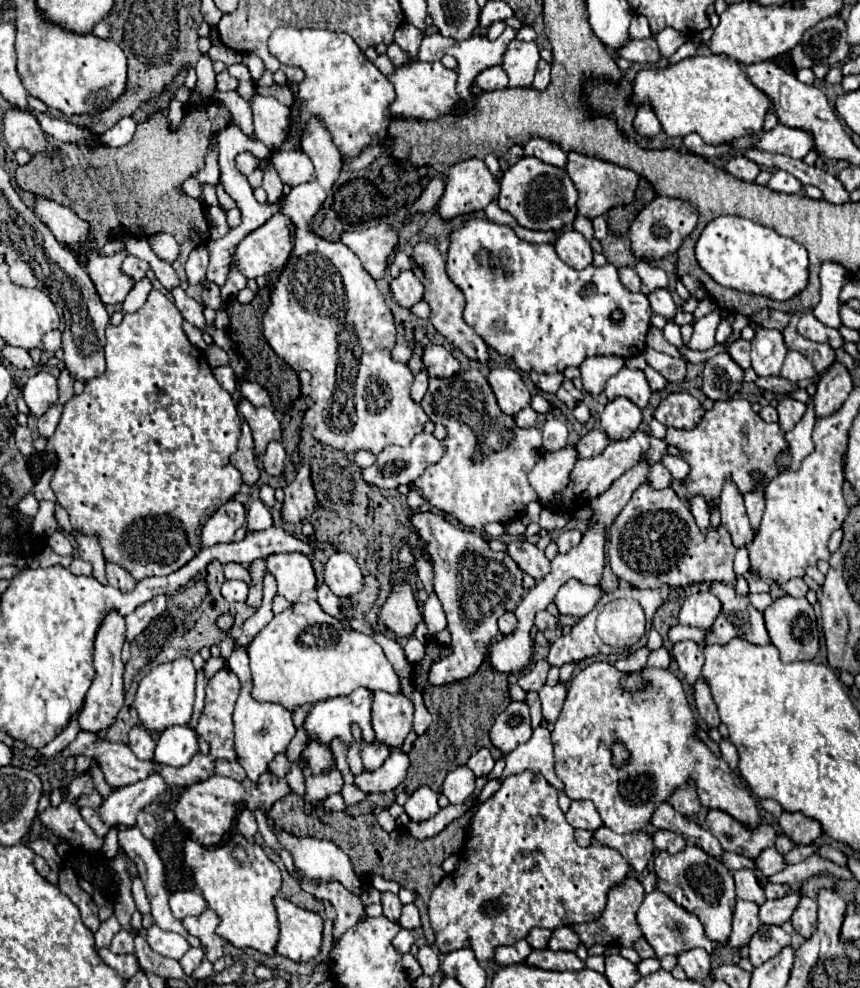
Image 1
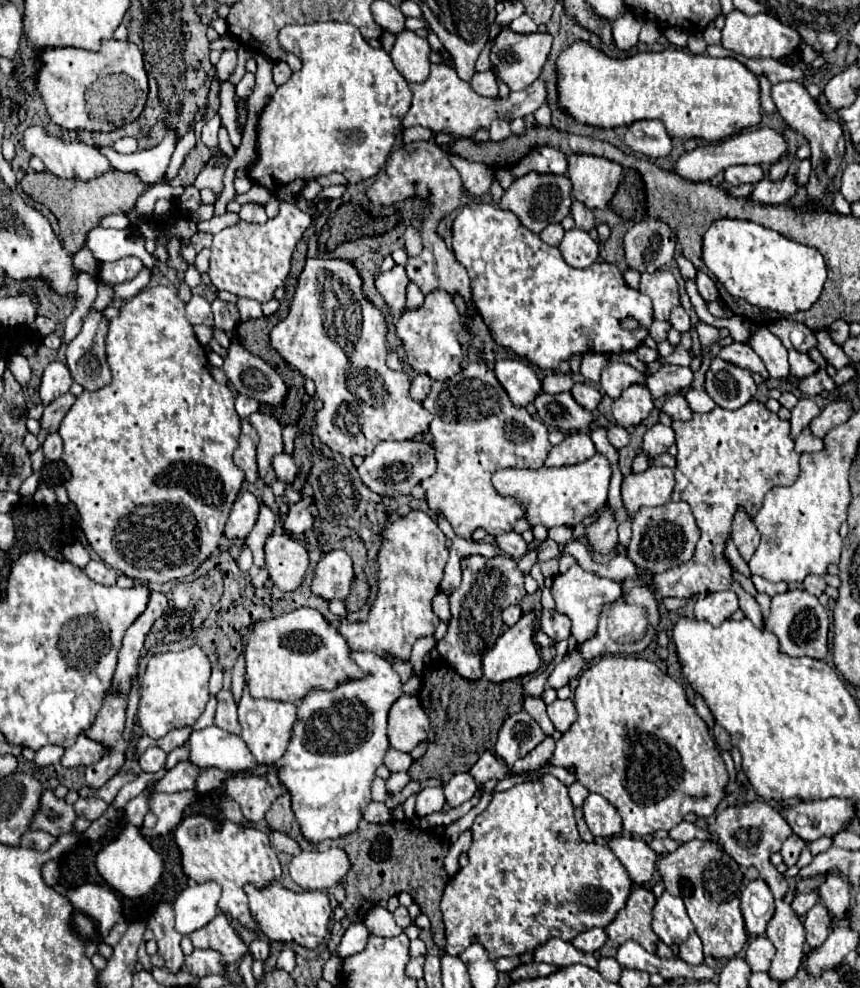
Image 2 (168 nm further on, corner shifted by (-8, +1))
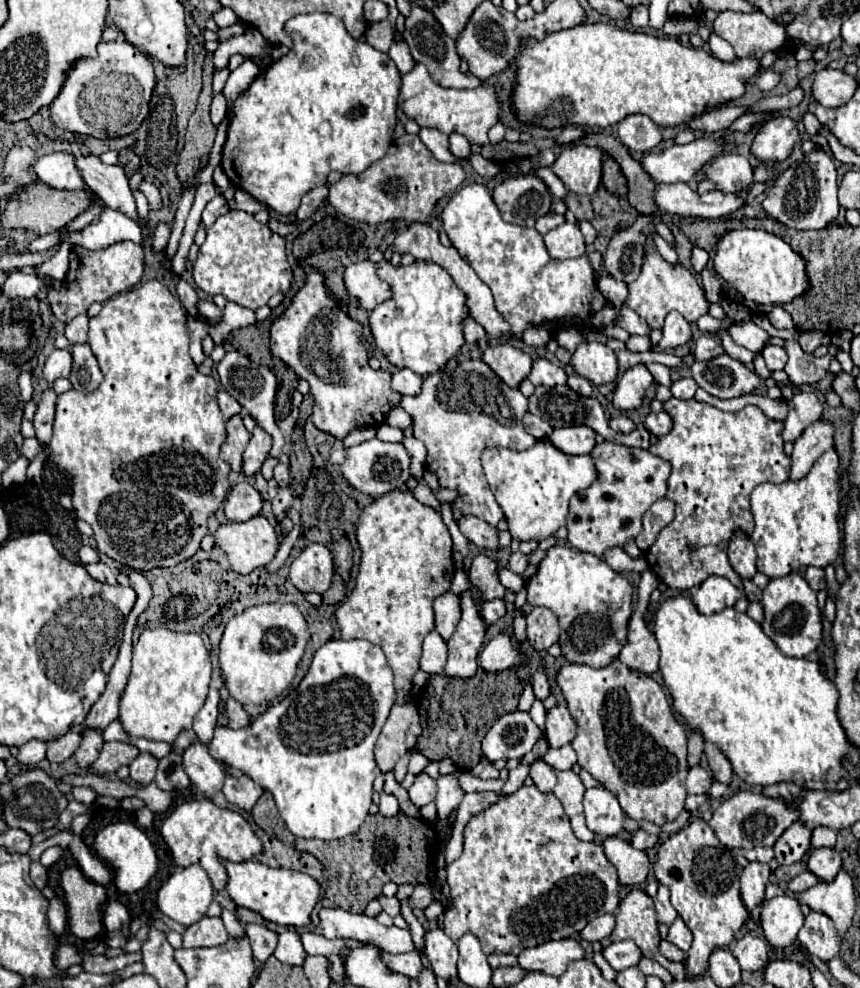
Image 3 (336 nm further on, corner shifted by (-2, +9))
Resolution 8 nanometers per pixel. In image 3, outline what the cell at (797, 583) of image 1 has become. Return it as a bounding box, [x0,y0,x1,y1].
[804,567,826,591]

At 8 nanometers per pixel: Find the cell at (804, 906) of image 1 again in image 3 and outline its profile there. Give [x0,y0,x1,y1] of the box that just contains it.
[798,911,840,961]

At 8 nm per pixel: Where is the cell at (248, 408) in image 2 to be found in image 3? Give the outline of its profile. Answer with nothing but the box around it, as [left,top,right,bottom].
[218,389,242,419]

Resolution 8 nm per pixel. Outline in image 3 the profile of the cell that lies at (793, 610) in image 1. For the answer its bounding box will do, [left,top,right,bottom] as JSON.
[764,573,822,657]

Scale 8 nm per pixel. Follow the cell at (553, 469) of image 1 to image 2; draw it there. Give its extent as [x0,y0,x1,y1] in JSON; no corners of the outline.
[546,433,596,467]

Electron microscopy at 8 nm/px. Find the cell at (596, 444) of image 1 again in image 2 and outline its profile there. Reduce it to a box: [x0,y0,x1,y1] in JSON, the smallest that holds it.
[608,425,630,449]

